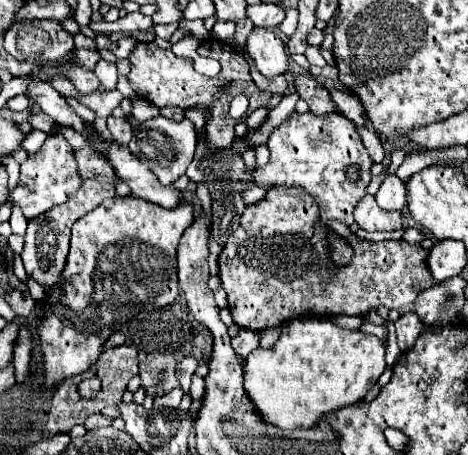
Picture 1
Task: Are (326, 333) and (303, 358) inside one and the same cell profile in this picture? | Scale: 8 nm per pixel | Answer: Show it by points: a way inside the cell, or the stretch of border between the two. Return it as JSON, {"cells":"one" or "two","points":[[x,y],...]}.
{"cells":"one","points":[[310,351]]}

